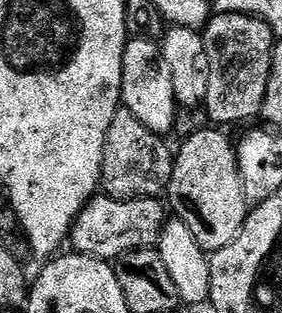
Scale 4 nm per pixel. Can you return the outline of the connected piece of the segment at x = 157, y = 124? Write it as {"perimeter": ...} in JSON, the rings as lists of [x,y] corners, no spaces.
{"perimeter":[[[134,36],[127,41],[126,51],[124,52],[124,72],[122,73],[122,106],[144,124],[152,132],[166,136],[169,130],[173,128],[174,121],[180,114],[180,107],[173,94],[172,75],[169,71],[168,64],[165,63],[165,56],[162,54],[162,47],[153,38],[145,36]]]}

